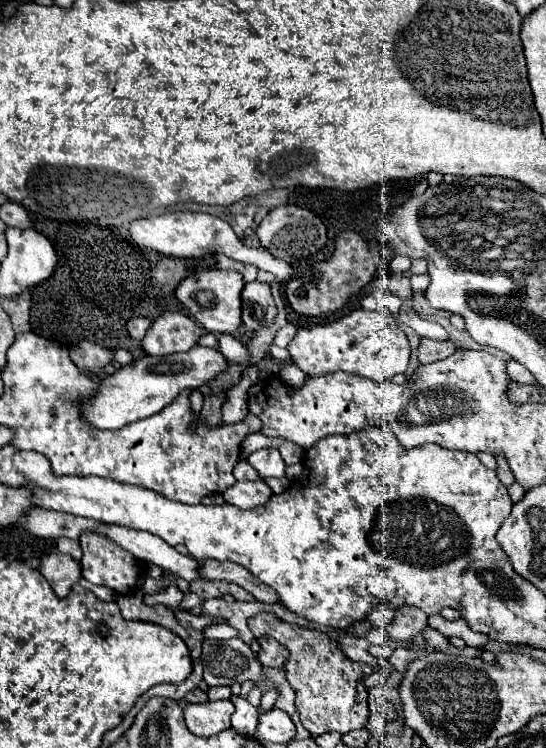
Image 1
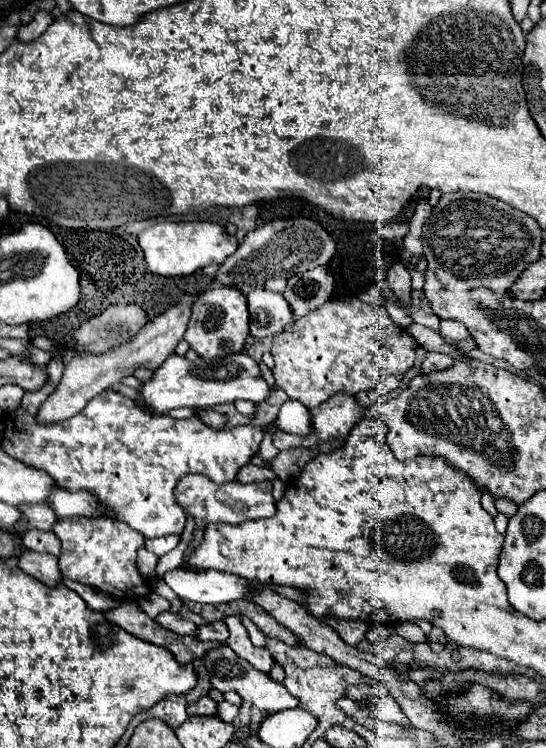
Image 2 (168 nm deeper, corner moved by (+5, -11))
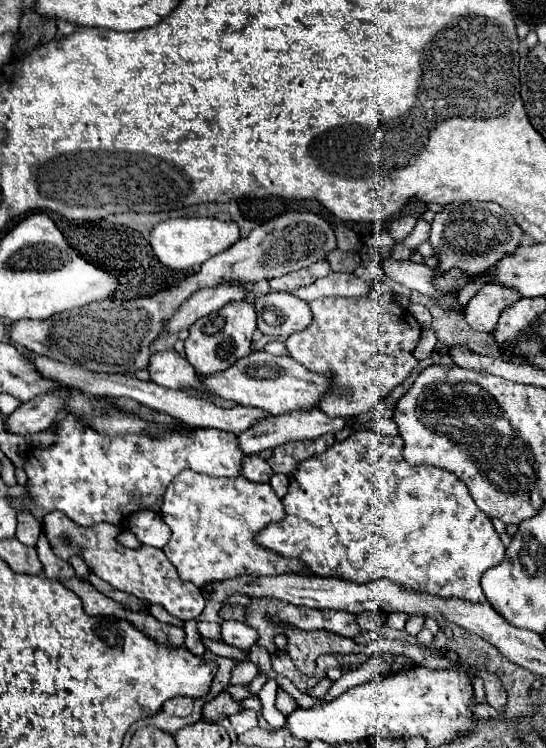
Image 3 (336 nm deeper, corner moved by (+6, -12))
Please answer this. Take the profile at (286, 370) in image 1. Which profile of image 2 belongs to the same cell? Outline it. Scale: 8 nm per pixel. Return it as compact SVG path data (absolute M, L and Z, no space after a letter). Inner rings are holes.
M286 401L276 415L276 419L262 429L264 433L292 433L298 437L308 437L312 433L312 415L306 405L300 401Z

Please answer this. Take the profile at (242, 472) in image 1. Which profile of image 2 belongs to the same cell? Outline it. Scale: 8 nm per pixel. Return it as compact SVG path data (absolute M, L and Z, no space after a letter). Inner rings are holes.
M248 463L248 465L244 465L240 469L240 475L236 479L240 483L254 483L254 481L272 481L274 477L276 475L274 475L272 469L268 469L268 467L256 467L256 465Z

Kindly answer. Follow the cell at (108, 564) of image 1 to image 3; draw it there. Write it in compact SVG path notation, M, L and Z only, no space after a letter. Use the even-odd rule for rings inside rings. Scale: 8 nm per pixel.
M59 510L47 514L47 540L57 558L69 562L69 558L77 554L85 560L95 576L109 582L113 588L133 594L149 604L163 604L165 610L179 620L197 618L205 608L205 598L201 596L201 590L191 582L179 580L175 566L167 560L163 550L151 546L141 546L139 550L125 548L117 541L119 532L121 528L115 524L93 524L91 528L83 528L63 516L63 512Z

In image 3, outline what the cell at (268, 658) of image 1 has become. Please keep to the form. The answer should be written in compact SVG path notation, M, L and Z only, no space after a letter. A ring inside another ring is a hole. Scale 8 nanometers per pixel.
M279 688L279 692L277 692L277 708L279 708L283 714L287 714L287 716L297 708L295 700L293 700L283 688Z

